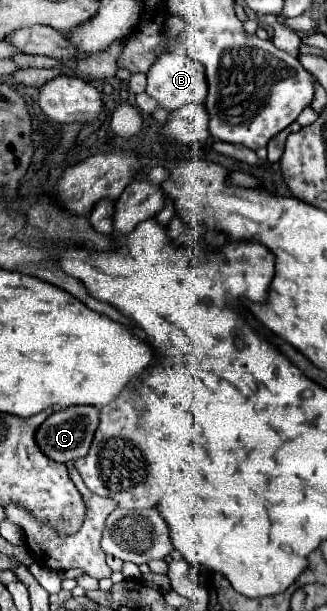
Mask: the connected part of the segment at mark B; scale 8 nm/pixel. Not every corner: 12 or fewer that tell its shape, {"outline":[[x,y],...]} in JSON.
{"outline":[[161,54],[145,92],[173,112],[207,98],[205,68]]}

